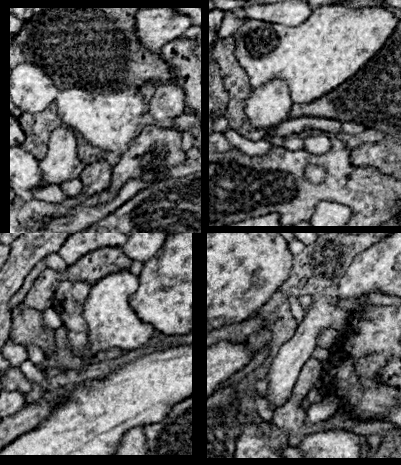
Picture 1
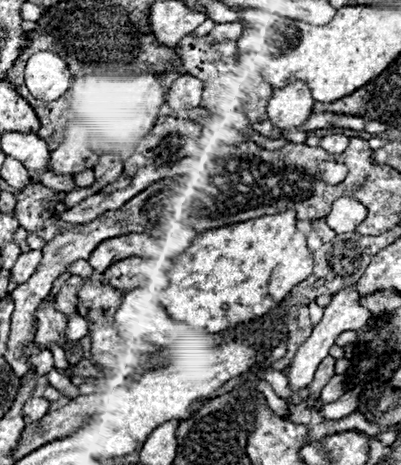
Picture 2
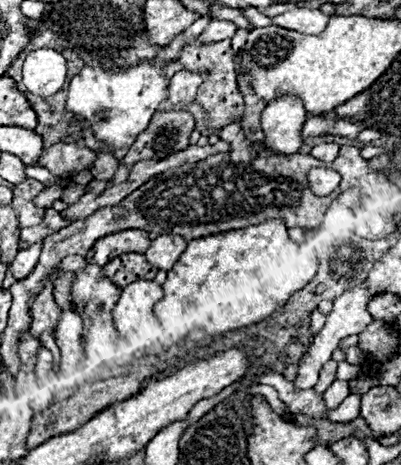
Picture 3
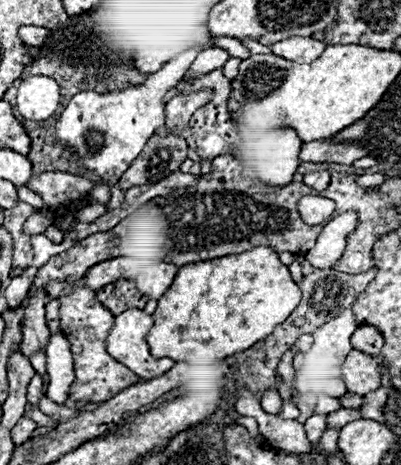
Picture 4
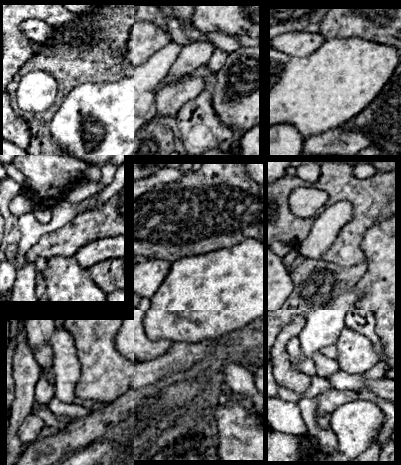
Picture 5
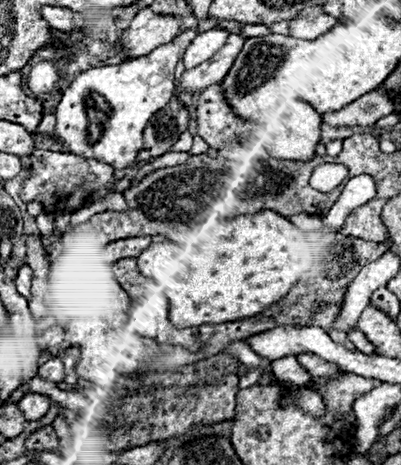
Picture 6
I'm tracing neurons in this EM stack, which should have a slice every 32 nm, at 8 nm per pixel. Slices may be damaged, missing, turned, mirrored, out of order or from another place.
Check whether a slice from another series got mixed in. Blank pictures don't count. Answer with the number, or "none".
none

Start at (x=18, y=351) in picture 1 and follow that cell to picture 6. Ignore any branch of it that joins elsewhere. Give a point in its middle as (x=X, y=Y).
(x=54, y=372)

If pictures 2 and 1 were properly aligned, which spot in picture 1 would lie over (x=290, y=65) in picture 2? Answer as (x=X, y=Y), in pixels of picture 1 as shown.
(x=268, y=68)

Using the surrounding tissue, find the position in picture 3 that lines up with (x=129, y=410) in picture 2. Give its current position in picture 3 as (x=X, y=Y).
(x=133, y=415)

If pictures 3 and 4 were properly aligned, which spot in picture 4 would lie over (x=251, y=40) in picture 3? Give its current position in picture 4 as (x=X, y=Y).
(x=245, y=67)

